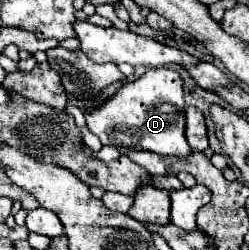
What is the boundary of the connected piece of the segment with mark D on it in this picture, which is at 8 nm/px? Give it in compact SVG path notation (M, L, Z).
M150 68L140 78L126 82L114 96L104 100L94 110L84 110L88 130L100 138L104 146L114 146L122 154L130 150L152 150L156 154L190 154L190 146L184 138L184 94L182 94L182 78L176 70L170 68Z

